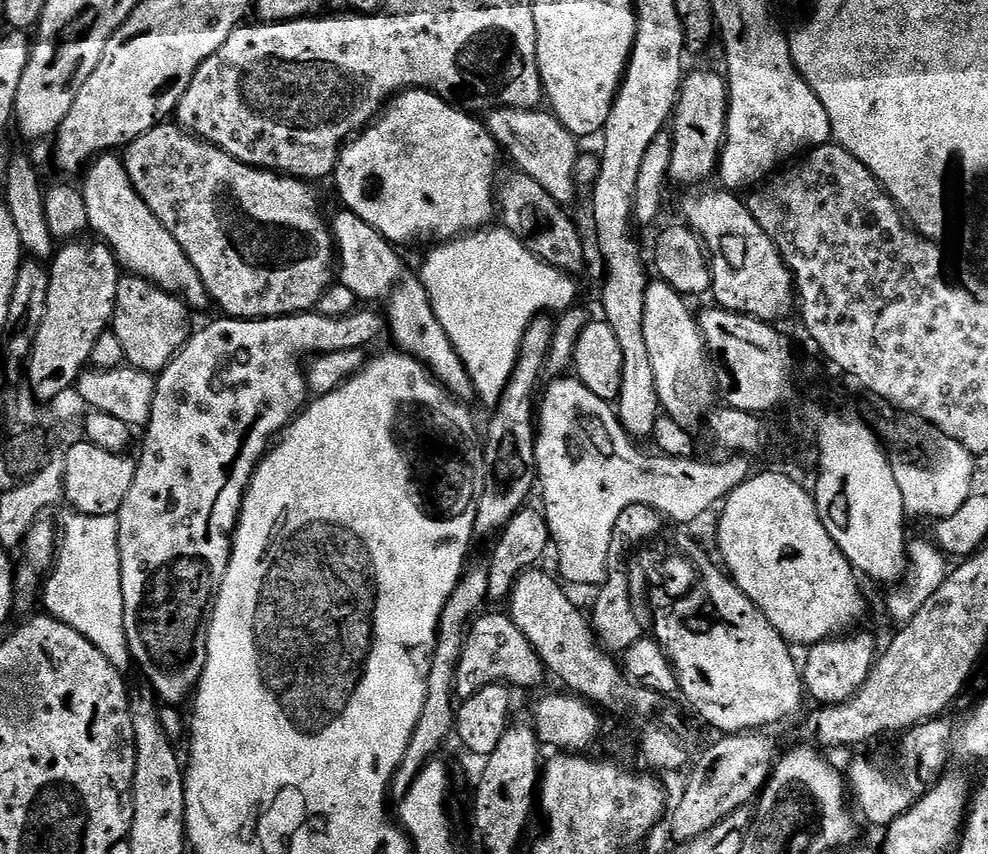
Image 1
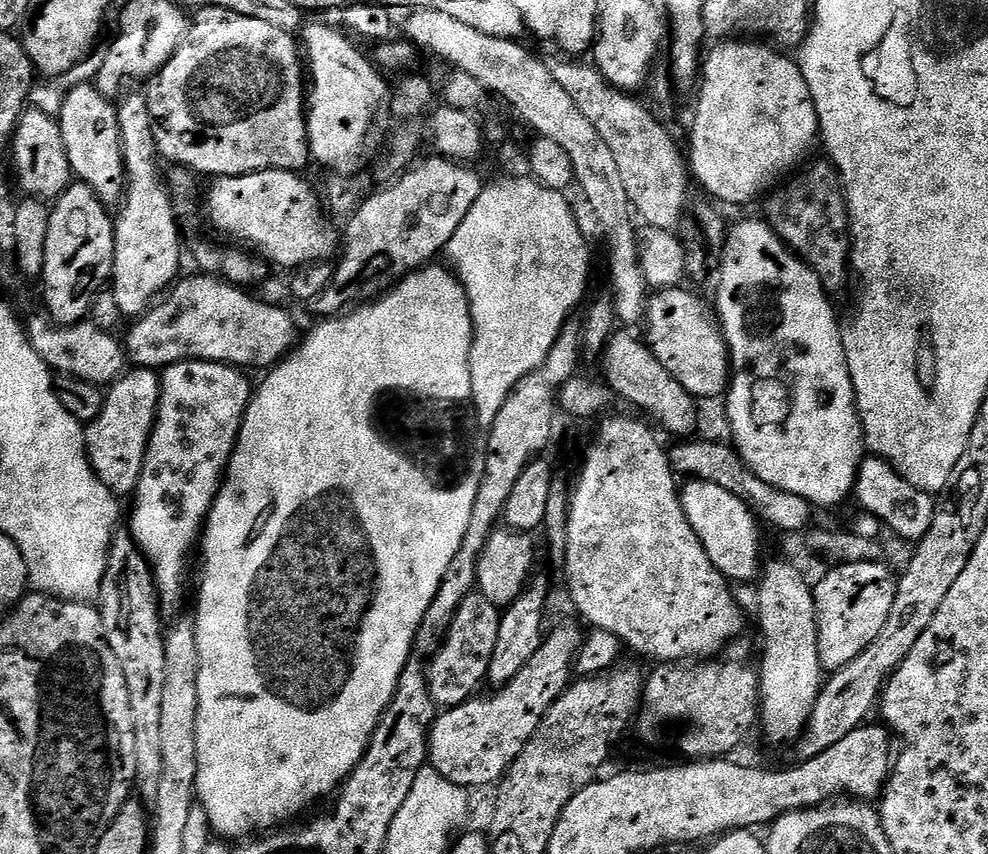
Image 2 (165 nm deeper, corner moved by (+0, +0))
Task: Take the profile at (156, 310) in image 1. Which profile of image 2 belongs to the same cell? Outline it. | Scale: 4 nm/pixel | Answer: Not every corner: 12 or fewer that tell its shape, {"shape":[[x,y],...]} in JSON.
{"shape":[[148,97],[116,109],[126,187],[110,291],[142,315],[182,271]]}

